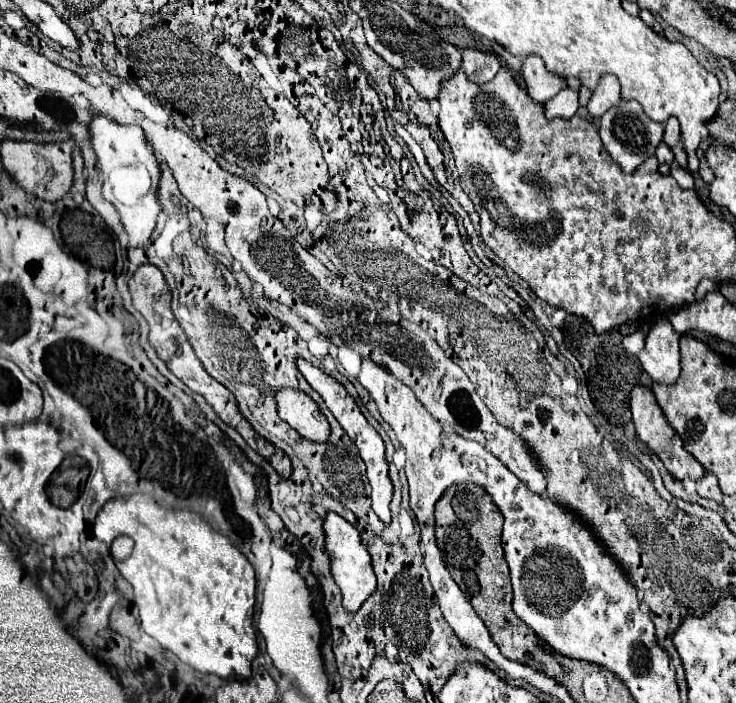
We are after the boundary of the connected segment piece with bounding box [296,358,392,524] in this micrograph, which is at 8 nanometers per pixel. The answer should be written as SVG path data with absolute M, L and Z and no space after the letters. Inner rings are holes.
M296 358L296 366L298 370L302 372L302 376L306 378L306 382L322 396L324 404L328 406L328 410L334 414L334 418L338 420L338 424L342 426L342 430L350 436L350 440L356 444L358 452L360 452L360 458L364 460L366 464L366 476L368 476L368 482L372 486L372 510L378 514L378 518L382 522L390 522L390 500L392 500L392 482L388 478L388 462L384 458L384 442L380 438L380 434L376 432L376 428L364 418L364 414L360 412L360 408L356 406L354 398L346 392L346 388L332 376L328 376L324 370L308 364L306 360L302 358Z

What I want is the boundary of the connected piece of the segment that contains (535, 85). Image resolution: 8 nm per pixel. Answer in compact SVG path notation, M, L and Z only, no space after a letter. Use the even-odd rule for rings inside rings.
M526 56L522 62L522 76L526 80L528 94L536 102L546 102L552 96L556 96L562 88L566 88L566 82L562 76L552 74L546 70L544 62L536 56Z

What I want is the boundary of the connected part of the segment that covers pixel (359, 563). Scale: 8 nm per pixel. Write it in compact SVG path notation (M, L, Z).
M328 512L326 520L324 520L324 546L326 552L330 556L330 570L332 576L342 592L342 606L348 612L356 612L364 600L368 600L372 596L372 592L376 590L376 576L370 564L370 554L362 544L360 532L356 530L356 526L352 526L350 522L346 522L342 516L338 516L336 512Z

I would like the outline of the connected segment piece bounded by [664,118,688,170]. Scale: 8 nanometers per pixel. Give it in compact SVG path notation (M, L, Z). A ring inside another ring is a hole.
M670 118L666 122L666 134L664 134L664 142L672 148L678 164L688 170L688 156L684 152L684 146L682 146L682 136L680 136L680 126L678 126L678 120L676 118Z

